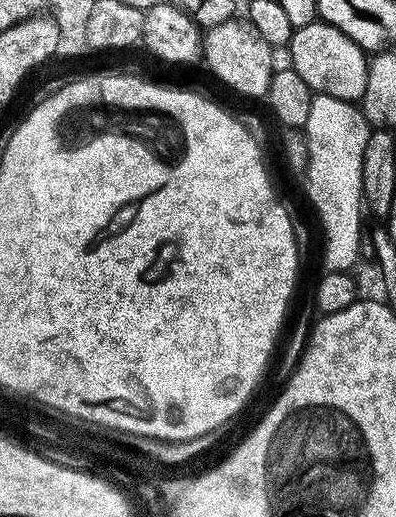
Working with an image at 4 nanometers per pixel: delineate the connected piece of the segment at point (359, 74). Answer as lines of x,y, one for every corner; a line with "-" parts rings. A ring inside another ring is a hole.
315,21
293,30
288,52
291,68
302,77
311,92
328,94
348,102
361,100
365,95
369,71
367,52
335,26

